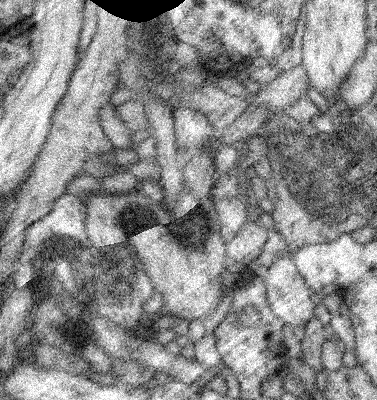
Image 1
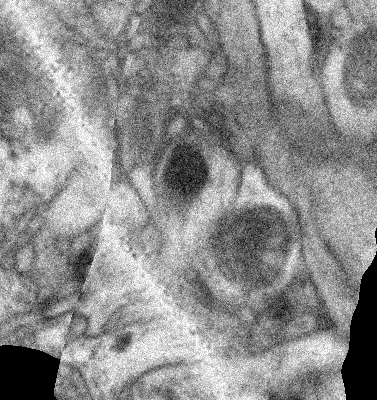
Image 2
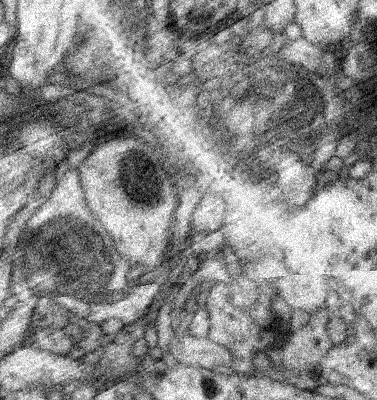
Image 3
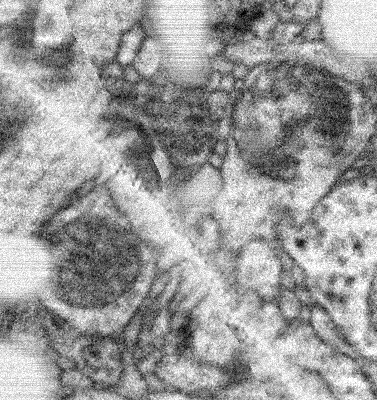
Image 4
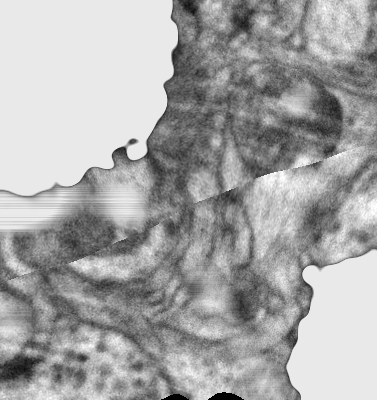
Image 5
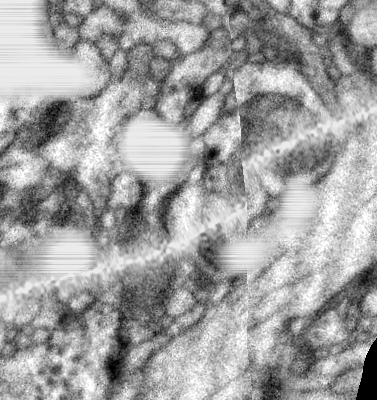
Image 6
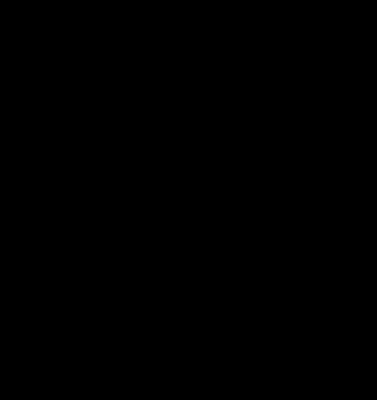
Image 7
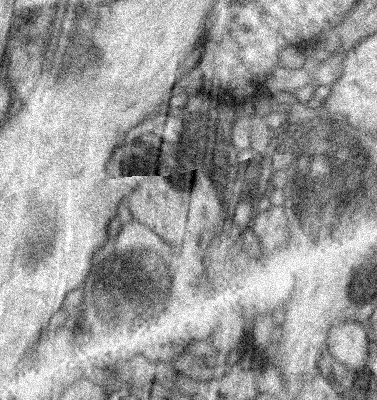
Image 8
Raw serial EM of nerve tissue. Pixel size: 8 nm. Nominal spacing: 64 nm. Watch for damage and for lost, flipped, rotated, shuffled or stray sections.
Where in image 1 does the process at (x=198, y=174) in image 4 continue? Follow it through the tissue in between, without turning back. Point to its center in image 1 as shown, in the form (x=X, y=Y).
(x=250, y=245)

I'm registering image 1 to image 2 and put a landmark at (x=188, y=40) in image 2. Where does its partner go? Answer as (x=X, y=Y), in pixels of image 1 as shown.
(x=143, y=97)

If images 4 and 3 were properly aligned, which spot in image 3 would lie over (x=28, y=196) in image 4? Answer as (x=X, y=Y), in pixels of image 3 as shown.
(x=0, y=194)

